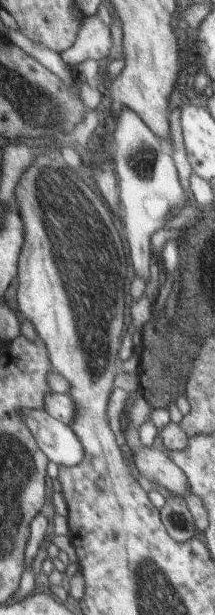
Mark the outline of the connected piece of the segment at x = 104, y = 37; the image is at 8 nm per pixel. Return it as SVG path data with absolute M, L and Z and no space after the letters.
M97 16L81 17L79 30L70 46L65 52L61 52L60 57L69 67L84 60L96 60L102 63L111 48L111 32L103 20Z

